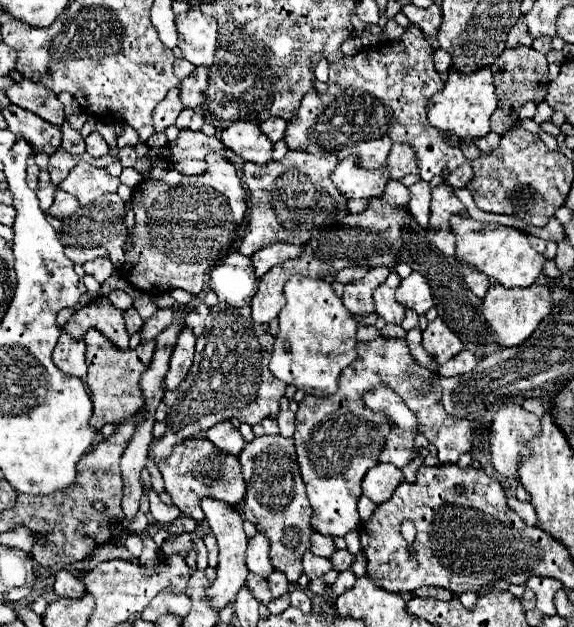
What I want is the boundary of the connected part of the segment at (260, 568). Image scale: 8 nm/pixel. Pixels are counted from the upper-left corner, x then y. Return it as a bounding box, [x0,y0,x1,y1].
[246,534,272,578]

